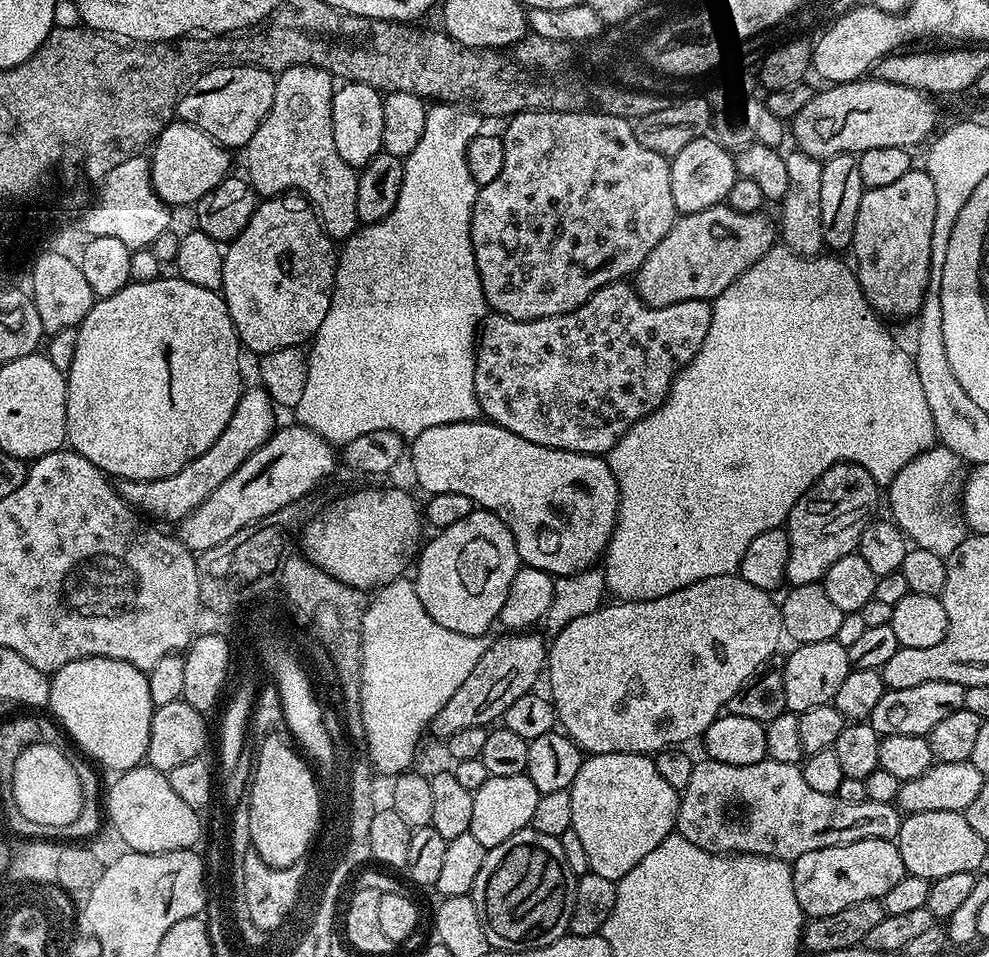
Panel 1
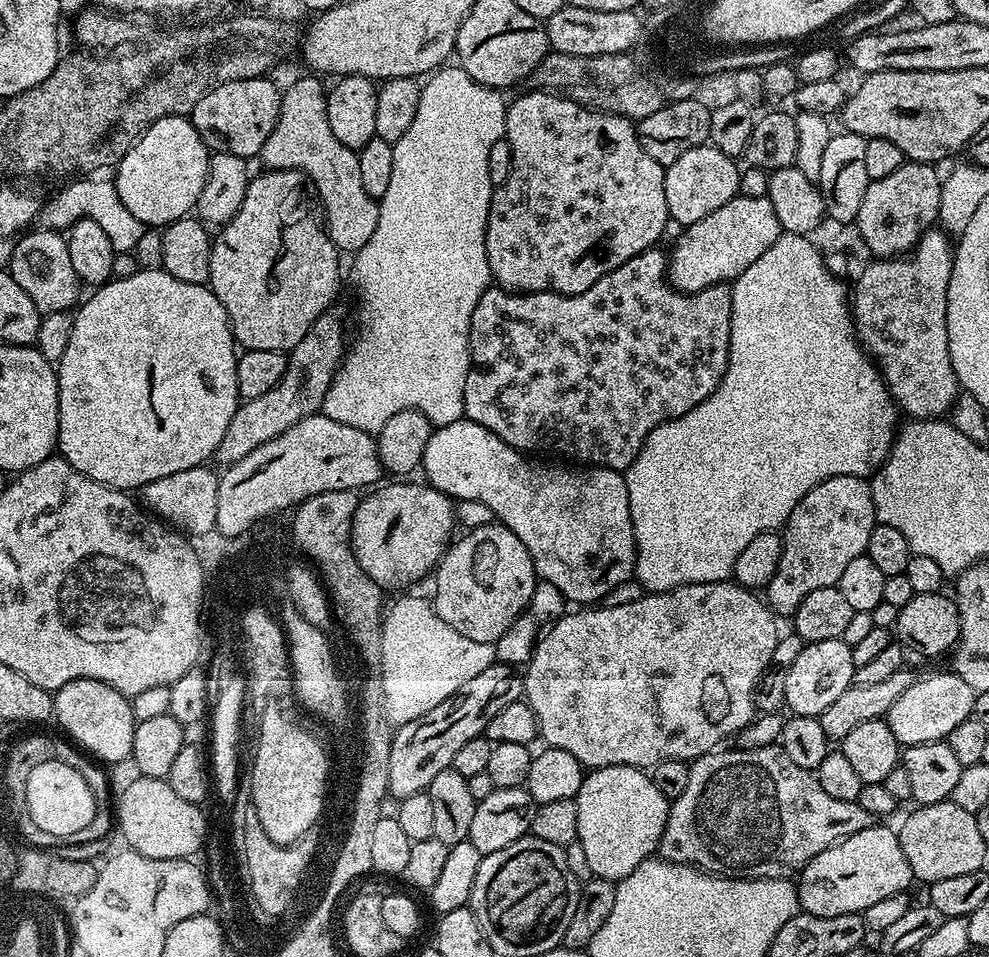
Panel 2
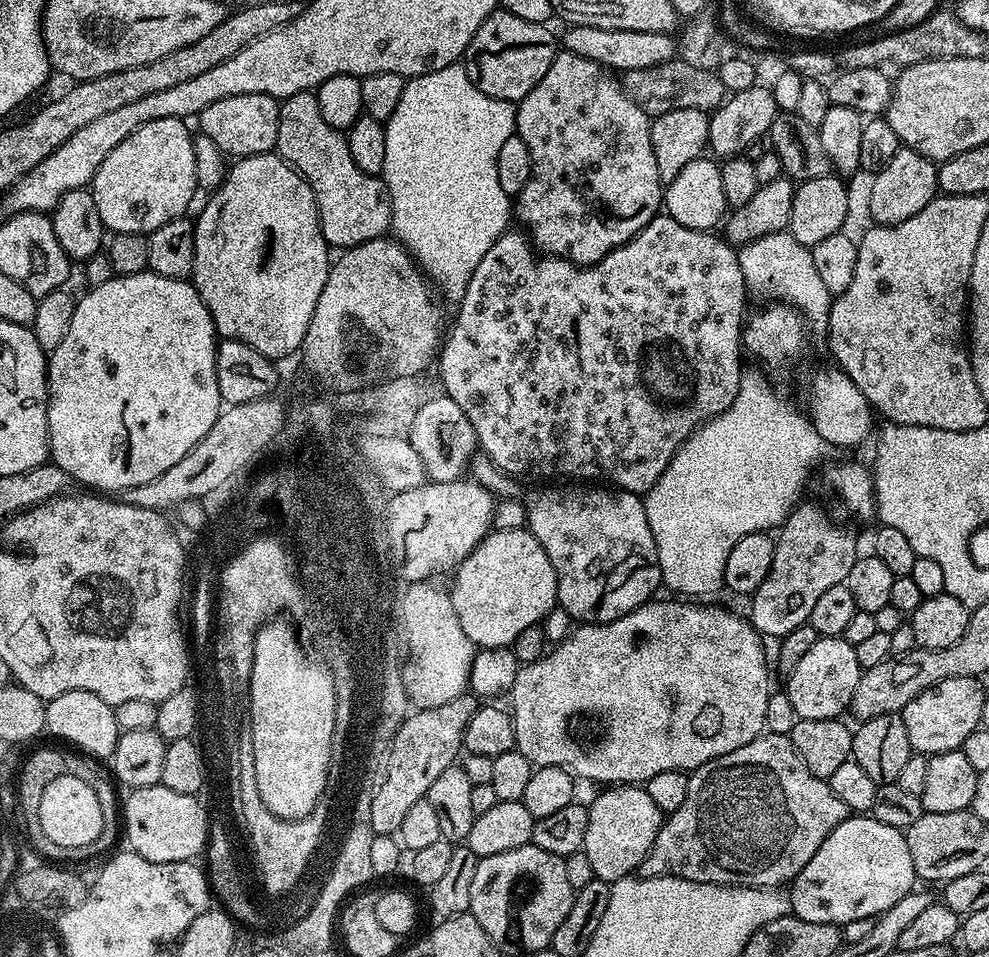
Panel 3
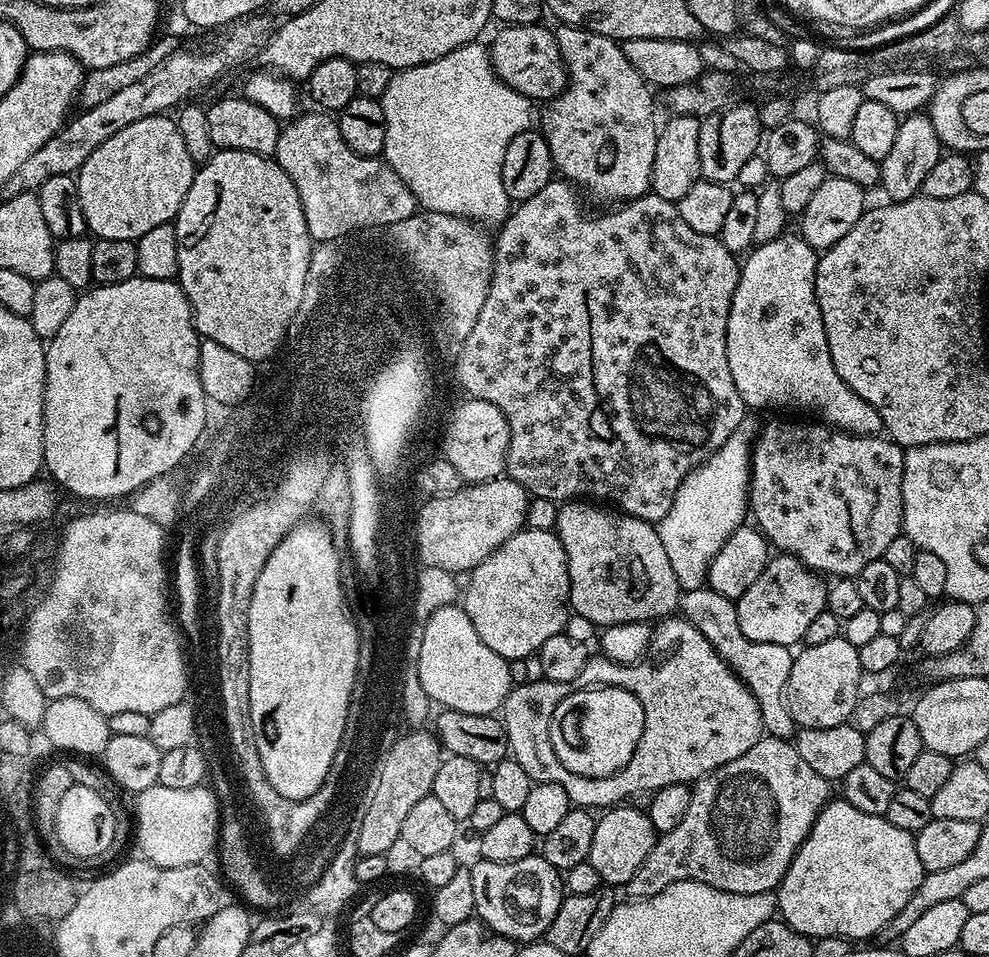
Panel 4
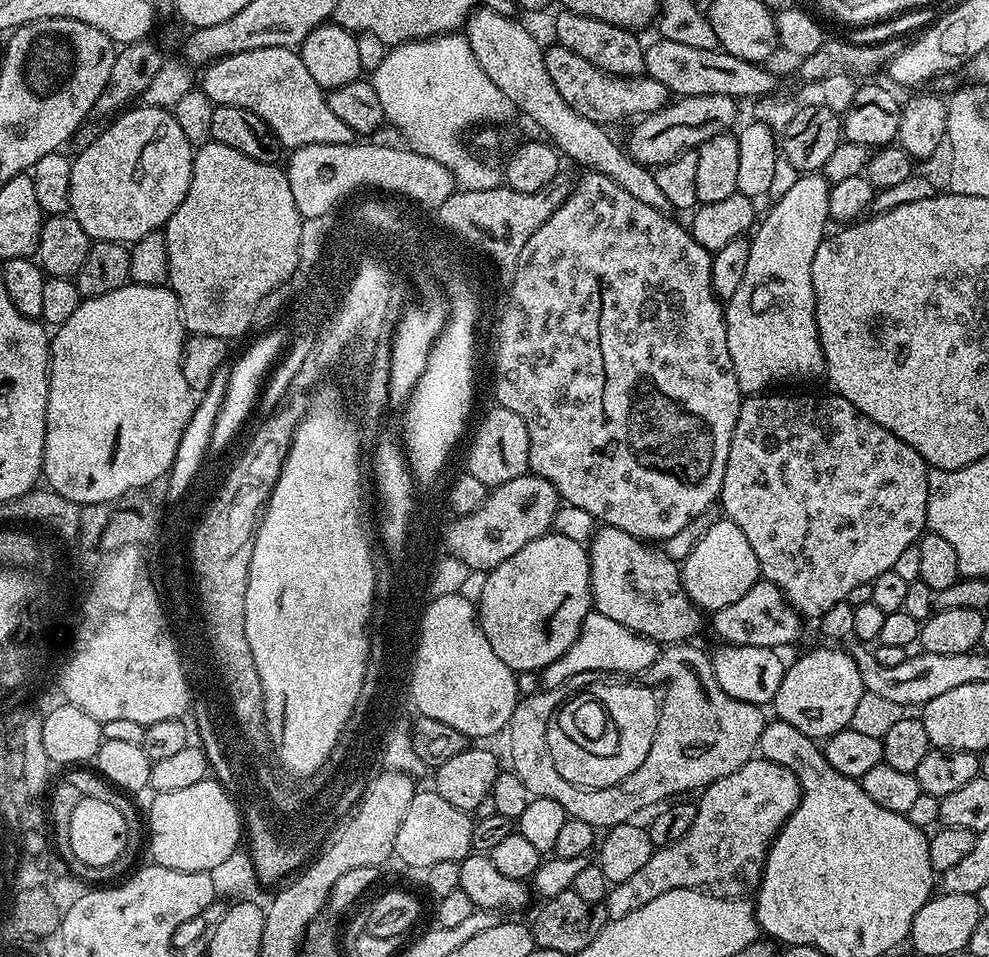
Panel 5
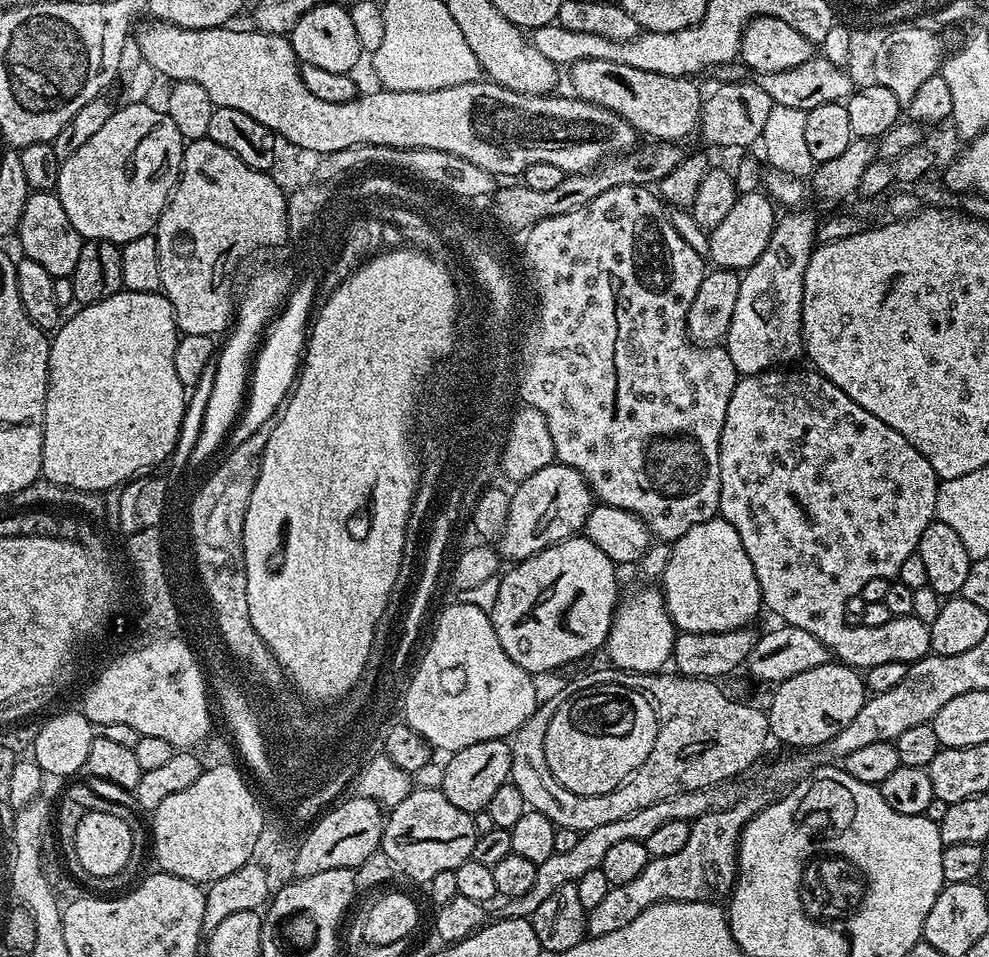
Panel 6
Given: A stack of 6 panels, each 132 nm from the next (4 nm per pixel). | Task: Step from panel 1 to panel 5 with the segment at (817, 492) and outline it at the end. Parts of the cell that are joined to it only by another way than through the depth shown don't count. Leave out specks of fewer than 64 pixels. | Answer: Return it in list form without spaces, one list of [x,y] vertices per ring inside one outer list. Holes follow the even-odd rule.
[[[766,579],[757,580],[738,602],[730,602],[730,606],[722,606],[722,610],[711,613],[712,628],[721,637],[723,643],[734,646],[762,646],[784,650],[787,644],[792,644],[800,636],[802,617],[791,602],[782,594],[778,586]]]

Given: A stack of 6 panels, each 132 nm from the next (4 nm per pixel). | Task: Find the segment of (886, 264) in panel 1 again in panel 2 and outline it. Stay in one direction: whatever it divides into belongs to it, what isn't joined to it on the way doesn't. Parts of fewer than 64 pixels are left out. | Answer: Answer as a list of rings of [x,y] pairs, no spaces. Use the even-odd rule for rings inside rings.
[[[906,162],[902,166],[898,166],[898,170],[894,170],[894,174],[886,174],[886,178],[878,178],[868,185],[854,225],[861,232],[861,236],[873,257],[891,258],[911,252],[921,236],[939,221],[942,176],[941,173],[936,173],[934,169],[932,164]]]

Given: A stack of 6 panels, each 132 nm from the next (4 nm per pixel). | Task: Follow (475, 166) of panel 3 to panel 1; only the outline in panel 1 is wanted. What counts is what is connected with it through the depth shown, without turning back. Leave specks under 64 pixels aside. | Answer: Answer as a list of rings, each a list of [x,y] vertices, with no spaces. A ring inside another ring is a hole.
[[[436,102],[426,114],[426,130],[422,139],[409,156],[403,157],[404,181],[398,194],[398,202],[386,218],[373,224],[357,227],[356,232],[343,241],[336,261],[336,284],[332,287],[332,305],[322,318],[322,326],[318,326],[316,335],[310,344],[308,357],[308,377],[306,387],[302,390],[302,399],[294,409],[295,423],[303,428],[312,428],[314,434],[336,446],[349,444],[362,434],[370,434],[374,430],[390,430],[399,436],[411,438],[422,434],[422,430],[430,430],[430,426],[453,424],[463,420],[475,420],[481,415],[480,403],[474,390],[474,374],[476,373],[476,341],[478,329],[486,315],[484,291],[478,278],[478,266],[474,262],[474,246],[470,238],[470,222],[472,207],[476,201],[478,185],[470,174],[468,165],[468,147],[475,136],[481,135],[481,117],[471,108],[454,104]]]

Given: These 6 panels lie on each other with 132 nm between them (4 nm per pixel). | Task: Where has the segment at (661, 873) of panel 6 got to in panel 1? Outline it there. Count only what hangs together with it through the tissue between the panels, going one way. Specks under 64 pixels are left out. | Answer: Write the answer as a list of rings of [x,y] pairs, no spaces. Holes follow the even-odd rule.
[[[766,758],[754,766],[726,766],[726,762],[701,759],[690,774],[690,786],[682,790],[680,809],[676,815],[675,831],[685,836],[694,846],[717,854],[769,856],[794,861],[810,850],[822,850],[863,840],[895,841],[902,813],[896,804],[874,802],[842,802],[838,796],[818,794],[806,783],[803,771],[797,765]]]

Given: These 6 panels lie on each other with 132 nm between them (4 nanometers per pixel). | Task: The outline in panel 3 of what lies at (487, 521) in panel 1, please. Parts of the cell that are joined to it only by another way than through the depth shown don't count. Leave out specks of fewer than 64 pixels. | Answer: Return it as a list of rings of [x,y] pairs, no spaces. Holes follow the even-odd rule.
[[[527,527],[489,531],[476,549],[460,563],[458,580],[450,585],[454,614],[477,649],[507,648],[527,628],[544,620],[557,607],[558,582],[554,566],[538,538]]]

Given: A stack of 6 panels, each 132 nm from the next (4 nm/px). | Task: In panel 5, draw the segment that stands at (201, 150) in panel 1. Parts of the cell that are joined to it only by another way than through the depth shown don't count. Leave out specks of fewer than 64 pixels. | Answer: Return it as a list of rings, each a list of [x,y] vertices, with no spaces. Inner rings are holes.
[[[134,106],[109,124],[112,125],[93,144],[81,150],[80,157],[72,160],[70,215],[82,230],[86,230],[89,241],[109,240],[131,246],[146,234],[161,231],[174,210],[178,210],[182,198],[186,198],[190,190],[194,146],[186,134],[182,134],[182,126],[178,126],[175,115],[167,108]]]

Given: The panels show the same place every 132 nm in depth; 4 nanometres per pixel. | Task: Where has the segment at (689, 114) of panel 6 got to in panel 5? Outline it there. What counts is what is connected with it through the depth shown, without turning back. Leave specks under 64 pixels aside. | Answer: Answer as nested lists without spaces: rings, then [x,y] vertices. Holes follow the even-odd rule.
[[[559,42],[553,43],[553,48],[545,51],[544,58],[550,79],[554,82],[558,93],[562,94],[566,105],[594,123],[611,126],[610,124],[616,124],[619,120],[631,121],[633,118],[657,112],[669,103],[670,93],[666,86],[662,86],[662,82],[654,82],[654,78],[650,78],[647,74],[631,78],[610,76],[598,70],[598,66],[586,62],[586,58],[574,54],[574,50],[564,48]]]

